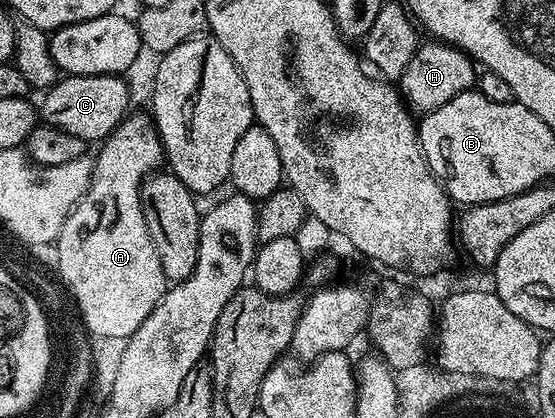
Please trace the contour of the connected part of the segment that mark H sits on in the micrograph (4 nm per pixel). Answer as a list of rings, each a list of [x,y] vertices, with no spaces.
[[[426,40],[419,45],[412,60],[408,60],[408,68],[404,68],[400,79],[400,93],[411,111],[425,116],[471,89],[476,82],[474,69],[476,63],[465,50],[449,46],[446,42]]]

